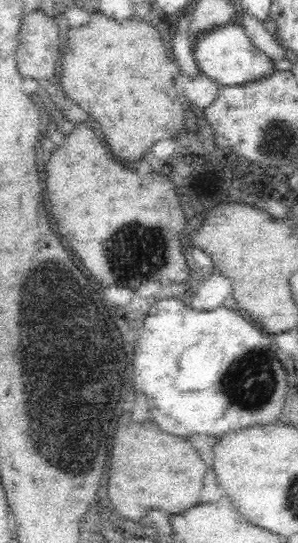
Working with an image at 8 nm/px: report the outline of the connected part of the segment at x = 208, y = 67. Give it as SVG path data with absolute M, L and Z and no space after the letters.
M240 21L234 24L228 23L202 35L202 37L198 37L192 50L202 73L220 86L254 83L260 79L268 79L277 72L274 61L252 44Z

